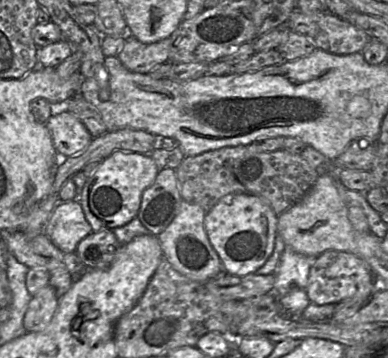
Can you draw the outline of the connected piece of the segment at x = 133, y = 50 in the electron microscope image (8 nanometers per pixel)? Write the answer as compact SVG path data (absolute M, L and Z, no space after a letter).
M128 34L117 58L130 72L148 74L157 66L169 62L171 45L170 37L145 44Z

